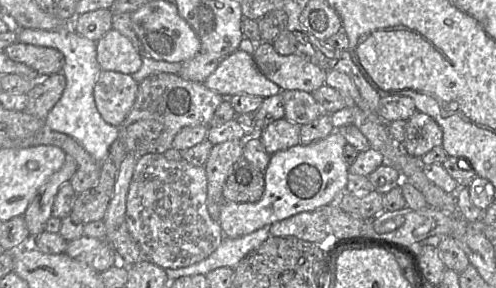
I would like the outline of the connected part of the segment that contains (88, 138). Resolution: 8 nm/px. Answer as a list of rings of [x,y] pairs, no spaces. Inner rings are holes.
[[[17,29],[17,42],[53,48],[63,54],[65,64],[61,74],[65,77],[66,86],[60,100],[45,118],[45,127],[70,136],[96,161],[104,161],[110,146],[119,137],[119,129],[102,119],[95,104],[93,90],[102,72],[97,62],[96,42],[78,35],[72,29],[56,31]]]

